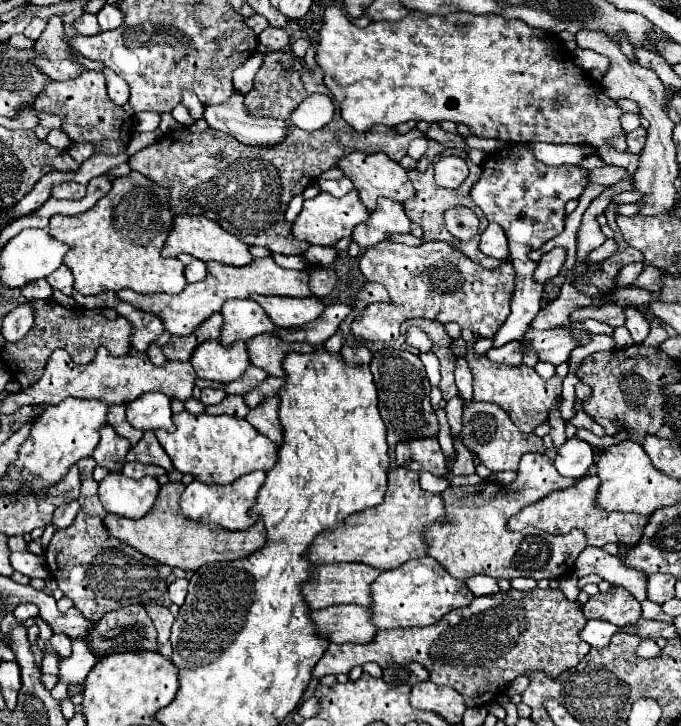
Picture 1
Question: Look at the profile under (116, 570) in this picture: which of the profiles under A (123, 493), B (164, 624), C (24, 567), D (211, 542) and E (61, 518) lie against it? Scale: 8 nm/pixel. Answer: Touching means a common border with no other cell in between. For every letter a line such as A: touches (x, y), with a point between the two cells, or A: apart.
A: touches (100, 499)
B: touches (151, 602)
C: touches (46, 566)
D: touches (132, 546)
E: touches (74, 517)

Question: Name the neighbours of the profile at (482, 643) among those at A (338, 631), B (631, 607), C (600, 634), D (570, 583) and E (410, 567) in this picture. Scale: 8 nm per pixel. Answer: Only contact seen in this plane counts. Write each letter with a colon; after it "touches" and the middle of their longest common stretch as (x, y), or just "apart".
A: touches (353, 643)
B: touches (583, 614)
C: touches (581, 638)
D: touches (565, 596)
E: touches (429, 624)

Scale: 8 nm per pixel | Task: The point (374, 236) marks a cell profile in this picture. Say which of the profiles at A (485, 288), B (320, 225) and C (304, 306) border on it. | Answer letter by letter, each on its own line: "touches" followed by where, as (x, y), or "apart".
A: touches (374, 245)
B: touches (358, 224)
C: apart

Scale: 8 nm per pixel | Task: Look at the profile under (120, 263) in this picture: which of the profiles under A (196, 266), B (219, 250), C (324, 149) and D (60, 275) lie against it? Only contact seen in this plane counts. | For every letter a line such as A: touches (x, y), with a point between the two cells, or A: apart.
A: touches (182, 269)
B: touches (166, 239)
C: touches (157, 188)
D: touches (70, 272)

